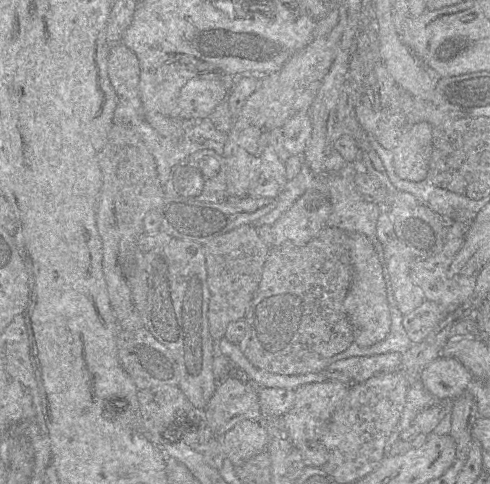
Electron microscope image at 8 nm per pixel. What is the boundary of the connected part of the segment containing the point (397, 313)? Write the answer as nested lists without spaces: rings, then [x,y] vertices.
[[[386,263],[384,279],[391,314],[391,325],[387,336],[383,340],[368,347],[362,347],[353,342],[345,351],[330,357],[329,364],[354,356],[373,356],[389,352],[403,354],[412,347],[413,343],[403,327],[403,314],[397,306]]]

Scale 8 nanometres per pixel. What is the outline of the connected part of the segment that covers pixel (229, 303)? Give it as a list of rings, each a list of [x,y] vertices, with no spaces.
[[[242,225],[203,244],[210,291],[208,307],[209,332],[214,342],[224,337],[231,322],[242,320],[258,287],[268,259],[270,246],[266,244],[254,225]]]

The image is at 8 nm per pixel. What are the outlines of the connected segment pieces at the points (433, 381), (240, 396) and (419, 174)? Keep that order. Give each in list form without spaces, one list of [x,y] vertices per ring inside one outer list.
[[[441,355],[420,374],[424,387],[439,400],[457,399],[474,378],[459,360]]]
[[[241,370],[218,382],[214,394],[202,411],[216,438],[222,437],[238,423],[249,420],[263,422],[258,386]]]
[[[419,122],[408,127],[392,149],[396,174],[404,180],[426,179],[432,153],[433,125]]]

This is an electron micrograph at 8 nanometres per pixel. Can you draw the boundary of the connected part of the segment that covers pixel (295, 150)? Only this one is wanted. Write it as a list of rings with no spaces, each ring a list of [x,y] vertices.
[[[308,110],[293,115],[281,128],[283,145],[290,156],[302,155],[312,132]]]

